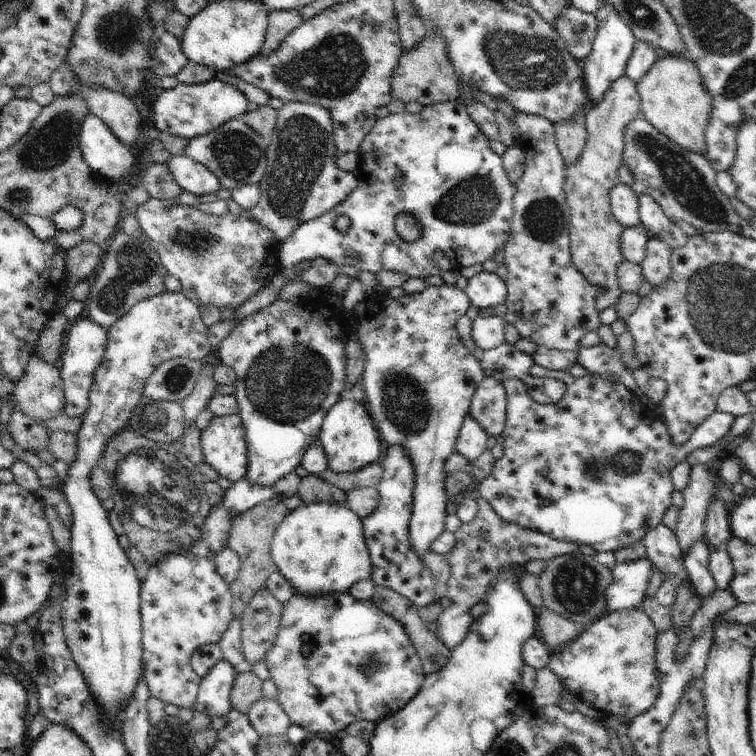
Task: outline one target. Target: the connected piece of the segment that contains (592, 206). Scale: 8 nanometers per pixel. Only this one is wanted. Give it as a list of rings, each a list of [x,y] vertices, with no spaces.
[[[626,76],[619,77],[618,80],[610,86],[610,90],[602,96],[598,104],[588,107],[586,118],[586,145],[582,156],[578,158],[576,164],[566,164],[564,174],[564,193],[566,202],[570,210],[570,254],[571,260],[576,269],[590,282],[596,286],[604,288],[604,294],[598,296],[596,300],[596,310],[601,313],[606,308],[615,307],[616,302],[623,295],[617,282],[618,268],[625,262],[620,250],[620,234],[622,234],[622,224],[619,224],[612,216],[610,208],[610,192],[617,186],[618,168],[622,164],[623,149],[625,146],[624,130],[628,124],[639,116],[641,100],[636,90],[636,82],[628,80]]]

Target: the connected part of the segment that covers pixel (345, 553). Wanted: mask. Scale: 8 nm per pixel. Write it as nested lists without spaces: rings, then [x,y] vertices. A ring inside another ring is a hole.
[[[320,502],[301,504],[276,528],[271,556],[298,596],[322,596],[348,592],[360,580],[372,579],[372,564],[360,519],[348,506]]]

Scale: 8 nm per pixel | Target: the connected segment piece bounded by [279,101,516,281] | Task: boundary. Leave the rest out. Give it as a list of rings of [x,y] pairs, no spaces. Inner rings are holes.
[[[447,101],[444,103],[430,104],[424,107],[419,114],[402,112],[399,114],[390,114],[386,118],[377,119],[372,131],[364,138],[362,144],[360,144],[358,152],[362,157],[362,161],[360,162],[360,168],[354,172],[357,182],[354,192],[346,200],[342,200],[338,206],[334,206],[327,214],[314,218],[309,222],[304,222],[302,226],[298,226],[296,232],[292,232],[292,236],[282,242],[279,254],[282,269],[291,268],[304,260],[312,261],[317,257],[323,257],[326,261],[339,265],[340,267],[352,266],[357,271],[367,271],[374,275],[378,274],[380,270],[406,272],[410,277],[418,277],[427,281],[430,277],[442,277],[444,272],[454,270],[460,273],[462,268],[466,268],[467,266],[474,266],[475,264],[484,265],[486,260],[495,258],[496,250],[500,250],[502,246],[508,243],[510,220],[512,220],[512,216],[514,215],[512,198],[516,194],[516,184],[508,180],[508,174],[506,174],[506,170],[504,170],[502,164],[502,158],[491,150],[490,138],[480,132],[463,104],[456,101]],[[402,212],[412,214],[420,222],[422,234],[420,234],[420,238],[416,242],[406,243],[404,240],[401,240],[398,232],[395,230],[394,220]],[[340,216],[348,216],[348,220],[350,220],[350,230],[346,234],[336,229],[336,222]]]

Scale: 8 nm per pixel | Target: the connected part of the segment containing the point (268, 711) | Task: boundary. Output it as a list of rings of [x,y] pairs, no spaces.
[[[263,697],[258,702],[254,702],[247,716],[250,725],[259,736],[285,735],[291,726],[289,717],[279,702],[269,698]]]

